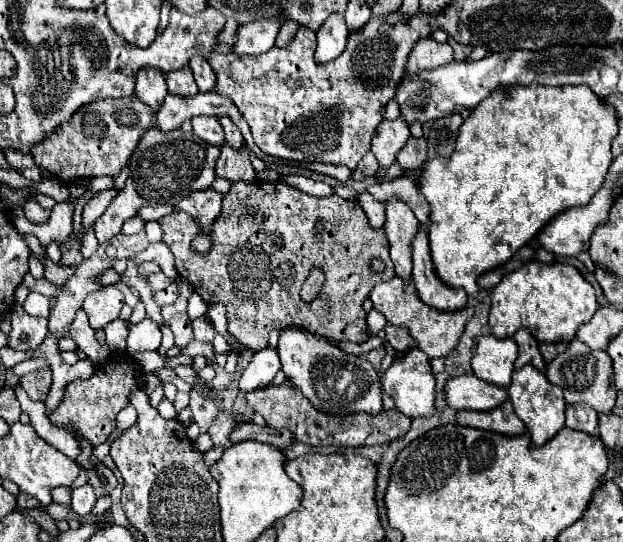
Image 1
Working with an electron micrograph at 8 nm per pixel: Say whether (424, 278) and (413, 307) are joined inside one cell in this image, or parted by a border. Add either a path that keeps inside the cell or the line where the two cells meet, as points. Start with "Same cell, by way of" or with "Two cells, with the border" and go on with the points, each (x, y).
Two cells, with the border (412, 277), (415, 281), (419, 298), (433, 308), (444, 311), (460, 310), (469, 302)

